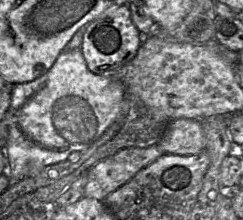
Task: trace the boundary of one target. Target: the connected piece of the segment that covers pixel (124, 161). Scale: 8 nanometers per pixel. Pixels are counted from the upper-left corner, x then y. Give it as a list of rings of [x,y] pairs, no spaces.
[[[159,145],[126,148],[101,160],[87,172],[84,196],[104,201],[108,195],[129,182],[140,170],[164,154]]]

